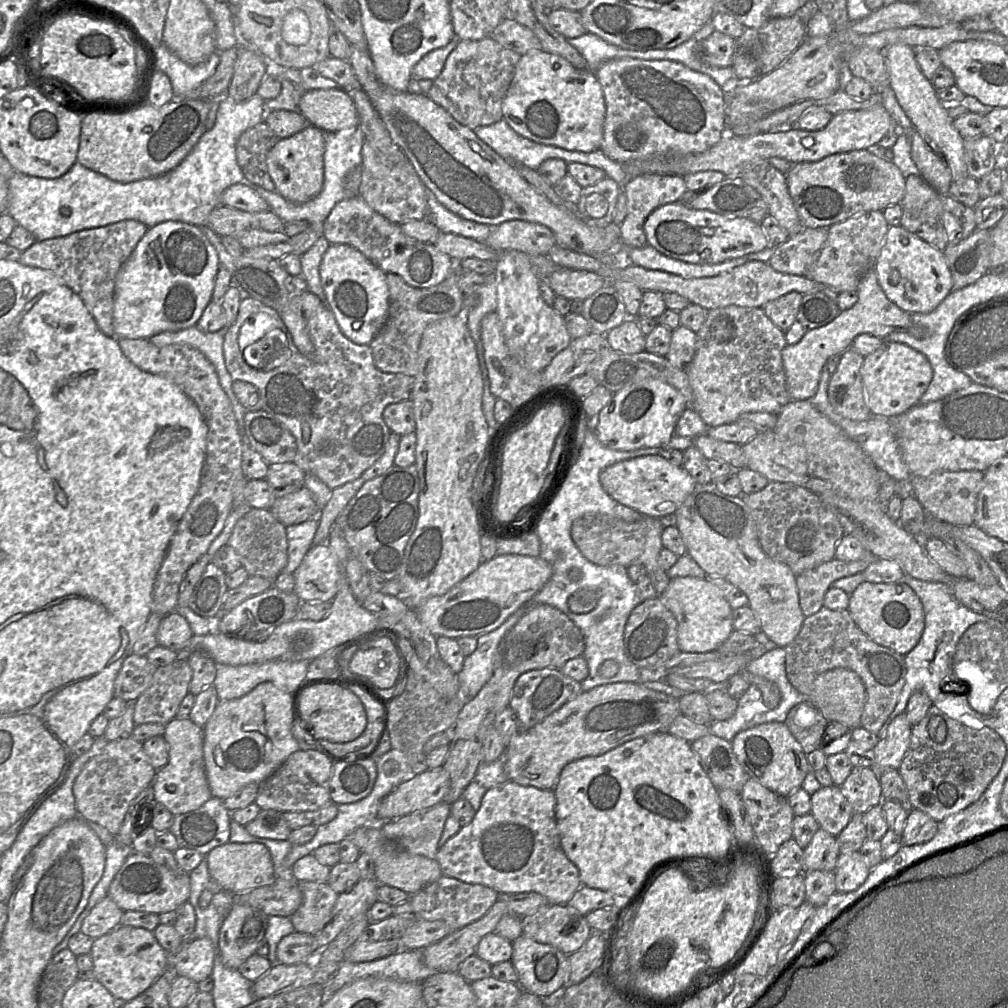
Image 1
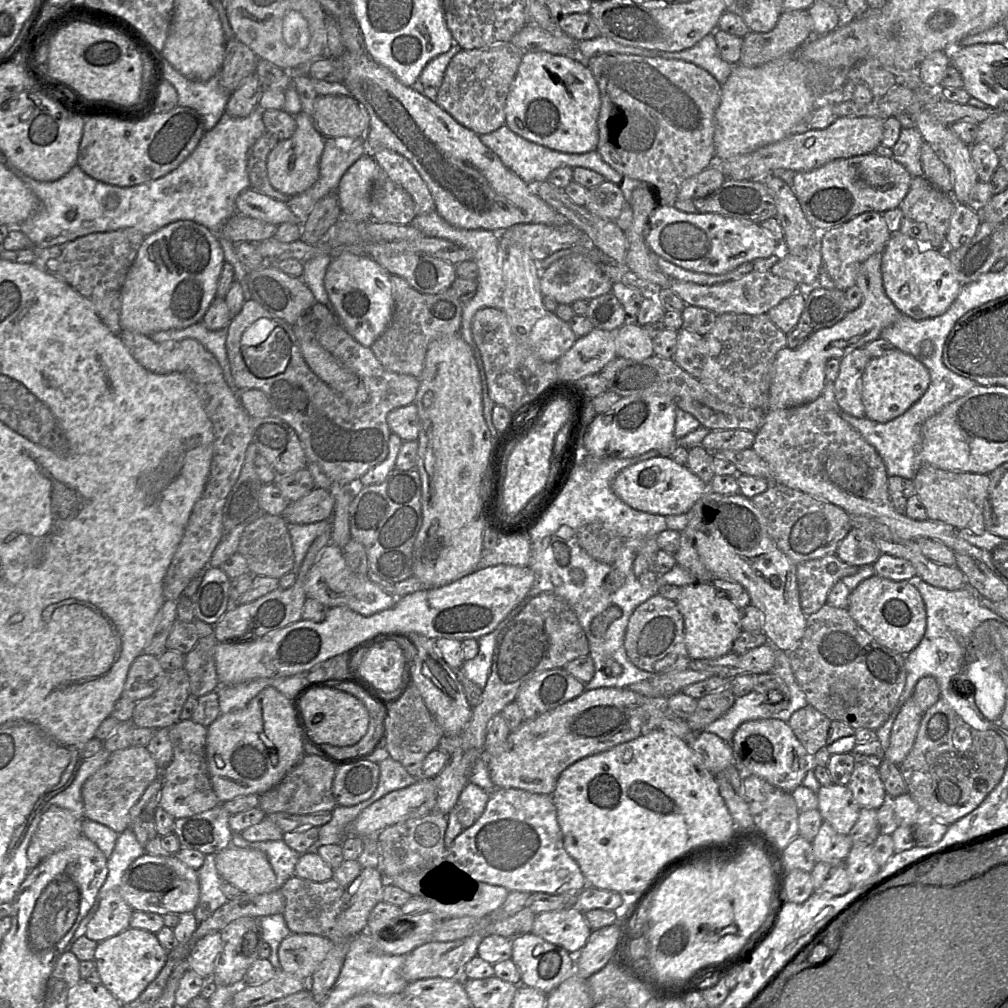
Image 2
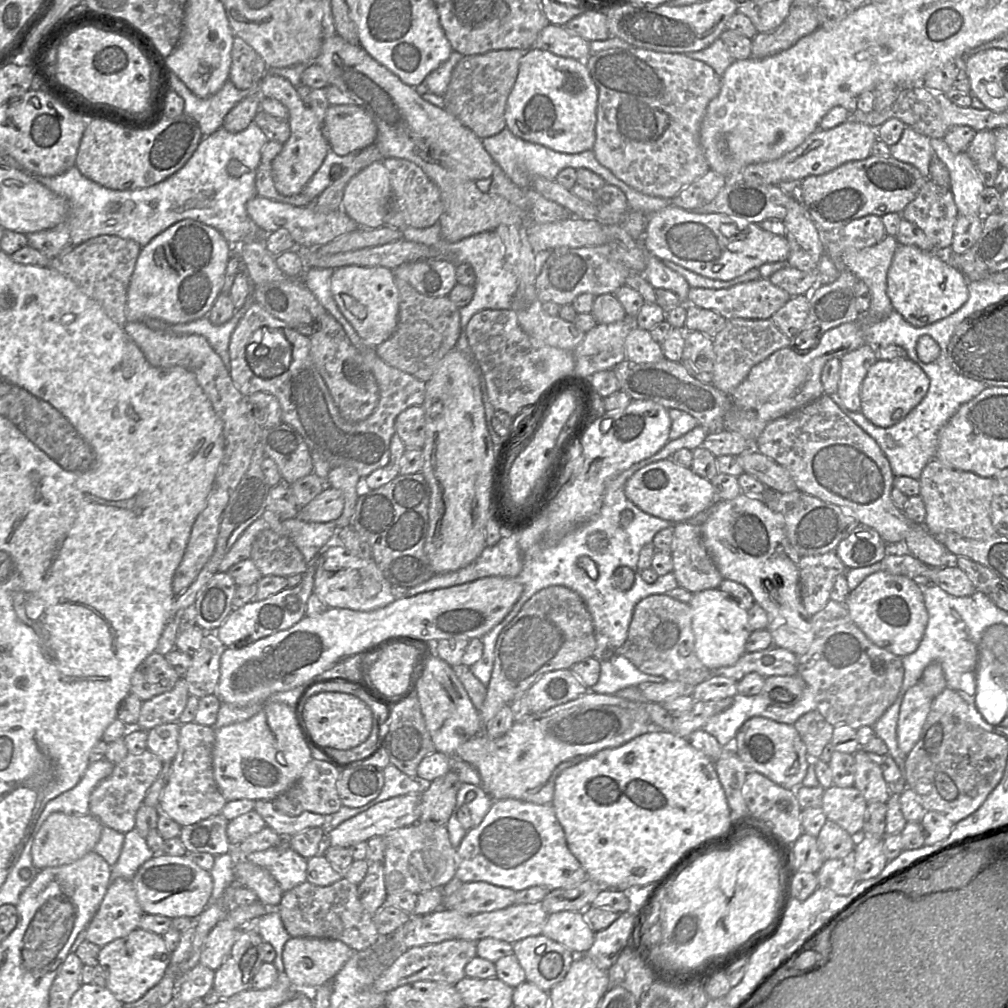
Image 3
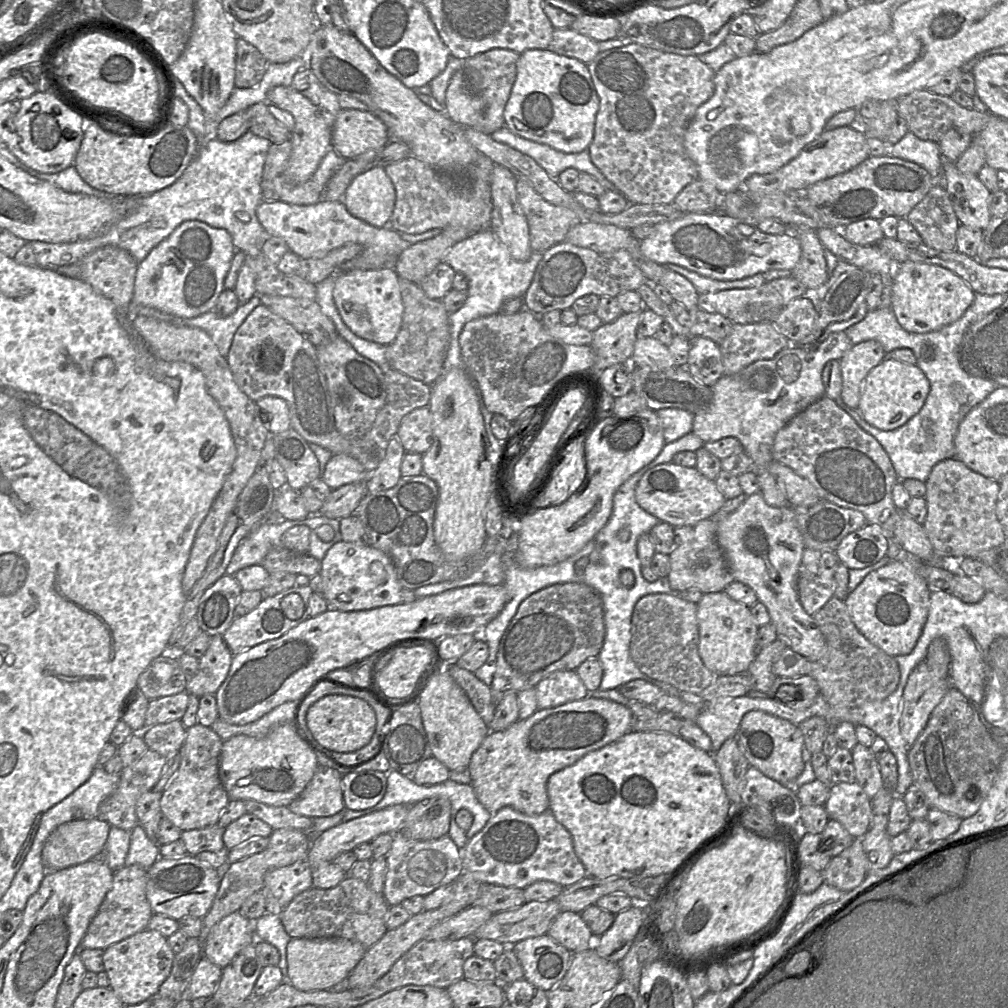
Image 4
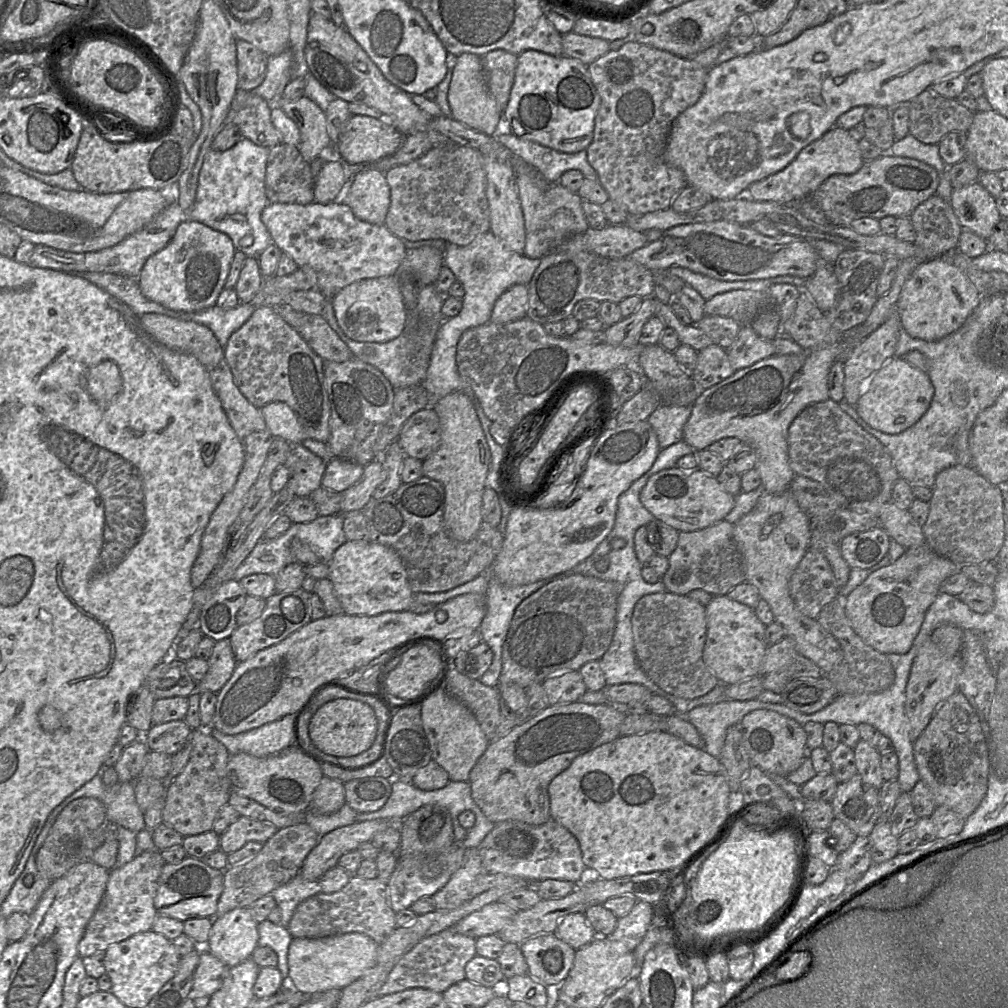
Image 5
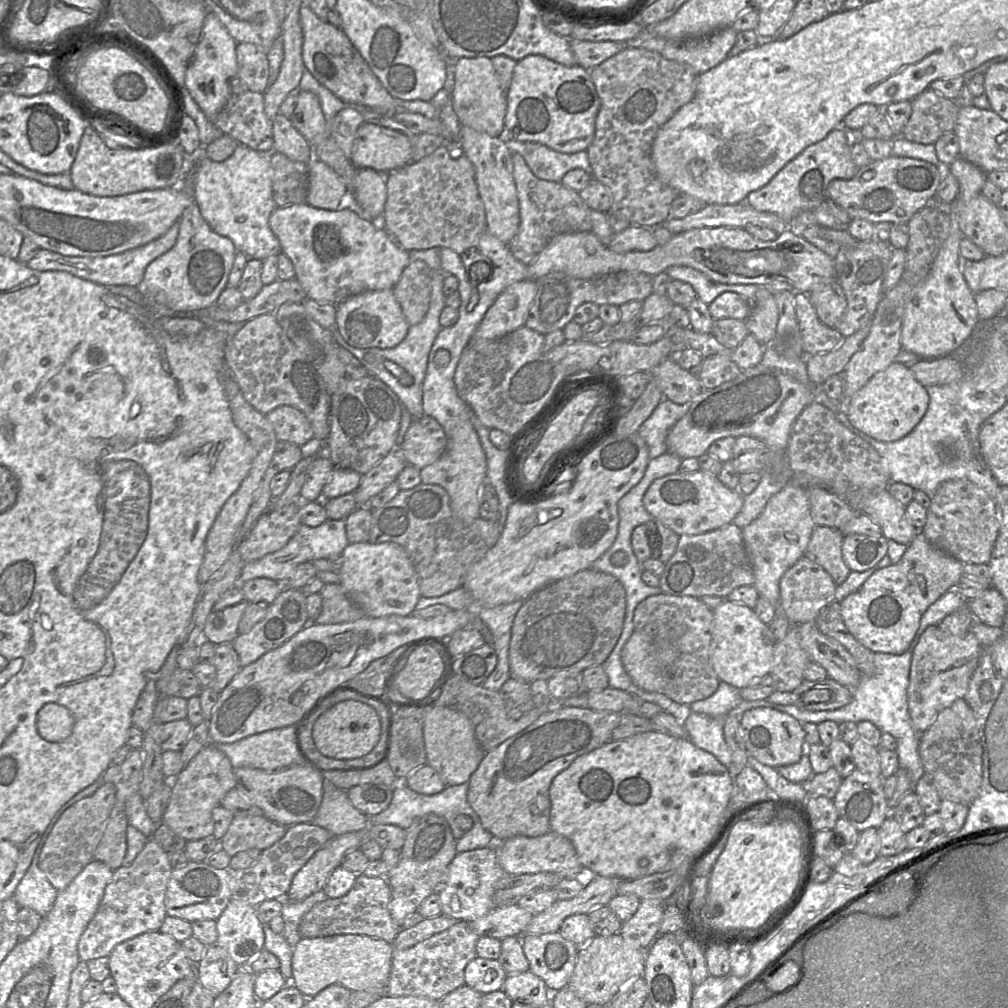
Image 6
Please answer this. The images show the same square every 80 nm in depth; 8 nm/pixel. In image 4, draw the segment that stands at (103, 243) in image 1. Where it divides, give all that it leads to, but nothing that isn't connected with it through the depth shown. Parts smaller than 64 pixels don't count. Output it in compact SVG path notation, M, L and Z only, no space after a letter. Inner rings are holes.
M105 246L94 250L77 263L80 267L80 279L89 284L96 292L110 299L121 311L127 311L133 298L136 260L125 250Z

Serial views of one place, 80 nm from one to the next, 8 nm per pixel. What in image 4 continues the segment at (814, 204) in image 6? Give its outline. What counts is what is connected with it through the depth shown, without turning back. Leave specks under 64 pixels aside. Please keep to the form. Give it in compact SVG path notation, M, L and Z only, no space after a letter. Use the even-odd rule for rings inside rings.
M851 126L824 130L818 138L807 144L793 160L775 172L750 176L745 182L745 188L751 192L763 194L807 189L818 181L850 171L869 157L867 136L862 131Z

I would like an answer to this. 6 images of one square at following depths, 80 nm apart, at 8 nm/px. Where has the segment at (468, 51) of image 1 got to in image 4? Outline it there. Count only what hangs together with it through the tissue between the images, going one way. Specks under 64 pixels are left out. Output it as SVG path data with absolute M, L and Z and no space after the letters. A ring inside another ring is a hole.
M494 48L464 60L463 72L468 86L482 99L484 106L478 131L490 135L504 126L504 109L516 80L519 56L509 49Z

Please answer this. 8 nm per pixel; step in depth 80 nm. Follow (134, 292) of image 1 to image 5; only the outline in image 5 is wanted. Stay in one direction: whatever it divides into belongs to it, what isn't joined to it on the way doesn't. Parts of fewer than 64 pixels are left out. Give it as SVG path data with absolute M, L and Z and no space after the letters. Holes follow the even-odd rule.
M196 221L179 224L171 241L147 259L137 277L142 295L176 312L196 312L215 305L224 289L236 250L231 239Z

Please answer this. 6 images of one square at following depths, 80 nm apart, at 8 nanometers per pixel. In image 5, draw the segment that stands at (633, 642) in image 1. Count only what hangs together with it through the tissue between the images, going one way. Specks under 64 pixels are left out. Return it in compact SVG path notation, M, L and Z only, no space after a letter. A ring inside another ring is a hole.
M668 591L645 595L634 607L632 632L638 665L665 692L693 700L708 694L719 684L703 660L706 608L699 602Z

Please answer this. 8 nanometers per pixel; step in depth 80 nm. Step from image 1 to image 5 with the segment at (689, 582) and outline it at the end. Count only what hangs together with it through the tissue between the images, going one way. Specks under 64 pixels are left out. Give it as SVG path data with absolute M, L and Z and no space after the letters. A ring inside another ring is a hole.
M727 595L713 596L706 608L706 641L703 660L719 683L736 684L757 676L760 672L768 645L765 641L766 626L758 619L754 609L732 600Z

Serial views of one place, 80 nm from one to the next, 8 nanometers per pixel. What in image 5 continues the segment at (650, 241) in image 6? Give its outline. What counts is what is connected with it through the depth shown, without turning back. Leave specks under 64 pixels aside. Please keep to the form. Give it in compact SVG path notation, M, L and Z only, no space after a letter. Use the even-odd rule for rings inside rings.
M608 224L603 229L588 228L584 233L590 251L609 258L623 258L648 242L643 232L623 225Z

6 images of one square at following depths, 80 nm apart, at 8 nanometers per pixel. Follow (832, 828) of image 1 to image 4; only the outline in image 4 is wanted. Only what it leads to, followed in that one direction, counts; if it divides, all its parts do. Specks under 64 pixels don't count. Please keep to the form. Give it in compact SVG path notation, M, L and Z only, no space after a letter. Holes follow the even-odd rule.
M856 781L832 784L824 807L829 819L838 821L854 838L862 838L871 827L871 798Z

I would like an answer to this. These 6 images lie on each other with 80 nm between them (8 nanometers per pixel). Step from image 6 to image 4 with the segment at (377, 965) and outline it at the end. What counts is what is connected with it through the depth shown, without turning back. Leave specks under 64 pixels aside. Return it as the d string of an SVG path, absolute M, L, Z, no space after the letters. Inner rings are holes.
M292 938L286 947L287 981L301 991L330 990L348 978L366 950L361 943L345 938Z

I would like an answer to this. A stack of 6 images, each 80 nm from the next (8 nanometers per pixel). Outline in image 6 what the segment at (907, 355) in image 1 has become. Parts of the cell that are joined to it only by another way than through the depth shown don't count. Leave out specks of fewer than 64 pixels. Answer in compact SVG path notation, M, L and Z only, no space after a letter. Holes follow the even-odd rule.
M893 362L886 369L876 373L846 403L845 413L852 428L881 442L894 442L908 435L921 421L929 404L928 391L913 375L910 367Z

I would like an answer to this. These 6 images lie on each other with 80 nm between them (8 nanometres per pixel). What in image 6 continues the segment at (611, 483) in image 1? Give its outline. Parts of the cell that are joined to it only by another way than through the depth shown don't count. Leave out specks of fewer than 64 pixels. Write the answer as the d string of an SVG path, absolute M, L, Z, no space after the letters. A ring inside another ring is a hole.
M703 471L669 474L654 480L642 502L646 510L678 535L698 535L731 523L743 505L739 489L726 487L717 476Z

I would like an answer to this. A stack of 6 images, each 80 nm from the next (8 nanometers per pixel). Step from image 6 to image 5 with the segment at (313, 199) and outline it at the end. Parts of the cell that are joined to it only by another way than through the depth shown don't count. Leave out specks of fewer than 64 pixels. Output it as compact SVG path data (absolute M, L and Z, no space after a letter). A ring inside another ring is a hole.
M339 161L326 162L314 178L314 202L333 202L352 173L364 170L364 165L350 165Z

